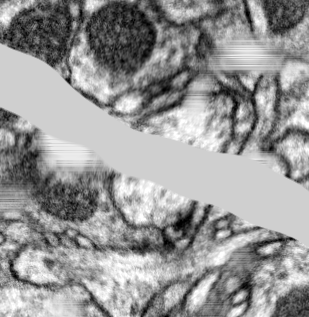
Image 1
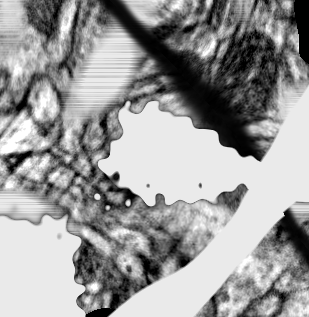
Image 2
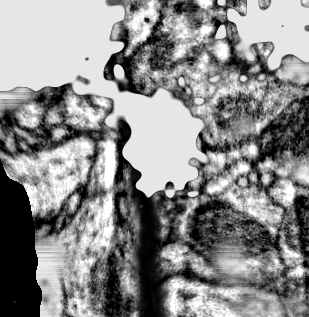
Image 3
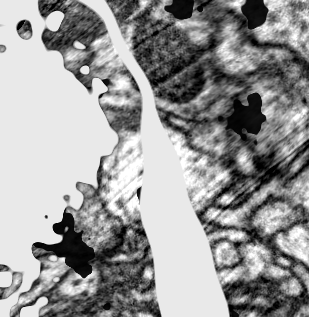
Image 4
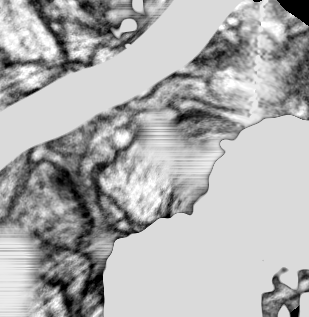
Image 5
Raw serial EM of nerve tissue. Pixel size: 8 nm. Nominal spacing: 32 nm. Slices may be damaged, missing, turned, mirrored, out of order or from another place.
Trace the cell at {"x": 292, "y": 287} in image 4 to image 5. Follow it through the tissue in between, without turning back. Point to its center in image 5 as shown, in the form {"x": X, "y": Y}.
{"x": 67, "y": 4}

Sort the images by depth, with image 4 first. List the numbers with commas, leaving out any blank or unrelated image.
4, 3, 5, 2, 1

